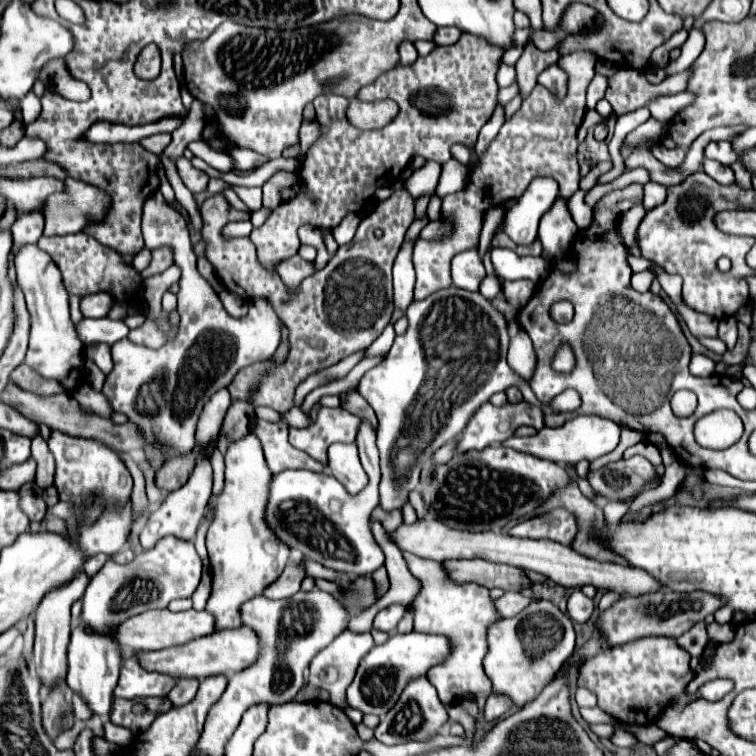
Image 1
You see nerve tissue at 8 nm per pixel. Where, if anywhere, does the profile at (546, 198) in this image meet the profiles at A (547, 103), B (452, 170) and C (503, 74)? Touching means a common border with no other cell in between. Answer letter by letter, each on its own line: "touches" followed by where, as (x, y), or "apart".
A: touches (541, 176)
B: apart
C: apart

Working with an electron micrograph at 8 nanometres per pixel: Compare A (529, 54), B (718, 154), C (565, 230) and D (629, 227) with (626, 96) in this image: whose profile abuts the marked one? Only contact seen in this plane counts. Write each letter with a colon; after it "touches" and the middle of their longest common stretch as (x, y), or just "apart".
A: apart
B: apart
C: apart
D: apart

